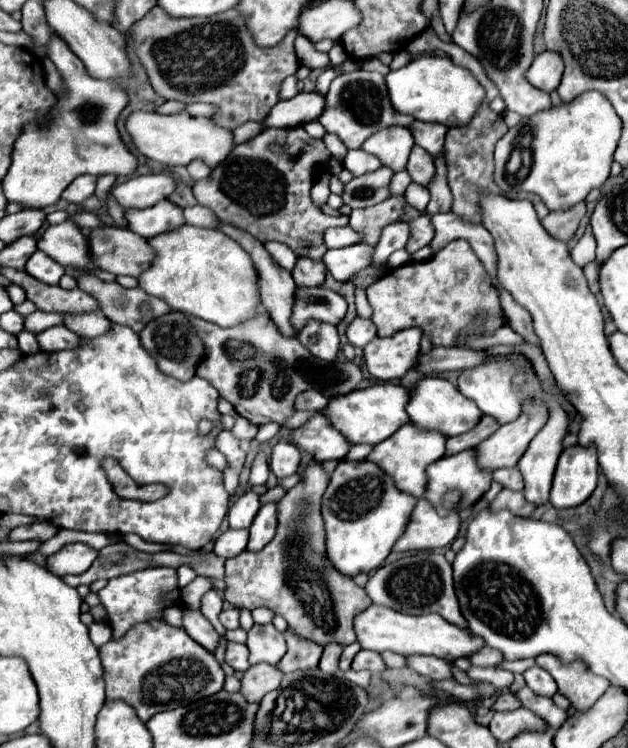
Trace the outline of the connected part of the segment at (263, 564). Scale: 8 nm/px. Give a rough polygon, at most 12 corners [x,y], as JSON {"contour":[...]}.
{"contour":[[310,460],[260,552],[226,560],[224,598],[322,646],[372,604],[326,558],[330,476]]}

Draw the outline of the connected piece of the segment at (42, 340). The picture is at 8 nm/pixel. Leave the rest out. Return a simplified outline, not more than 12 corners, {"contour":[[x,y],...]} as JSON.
{"contour":[[58,324],[40,334],[40,350],[70,350],[80,336]]}

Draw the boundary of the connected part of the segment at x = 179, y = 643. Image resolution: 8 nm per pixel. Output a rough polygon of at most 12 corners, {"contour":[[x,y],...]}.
{"contour":[[134,626],[98,648],[106,700],[142,722],[224,686],[184,628]]}

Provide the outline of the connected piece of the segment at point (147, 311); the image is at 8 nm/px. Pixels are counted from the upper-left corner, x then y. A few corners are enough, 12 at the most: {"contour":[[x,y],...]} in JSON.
{"contour":[[82,276],[78,288],[110,322],[140,332],[174,312],[142,288]]}

